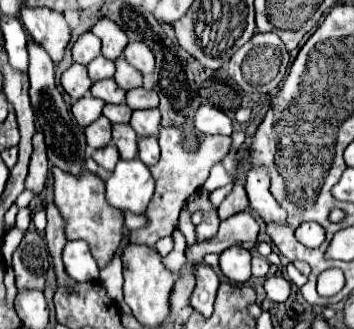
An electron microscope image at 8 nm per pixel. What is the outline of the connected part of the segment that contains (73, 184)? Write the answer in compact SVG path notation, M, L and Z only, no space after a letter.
M53 167L53 177L55 177L55 205L67 221L67 227L65 227L67 239L87 241L87 245L91 249L91 255L95 257L97 265L105 267L121 245L123 225L125 225L123 223L123 213L115 211L105 201L103 179L93 175L91 171L83 171L83 175L75 177L71 173L65 173L65 171L59 171L57 167Z

